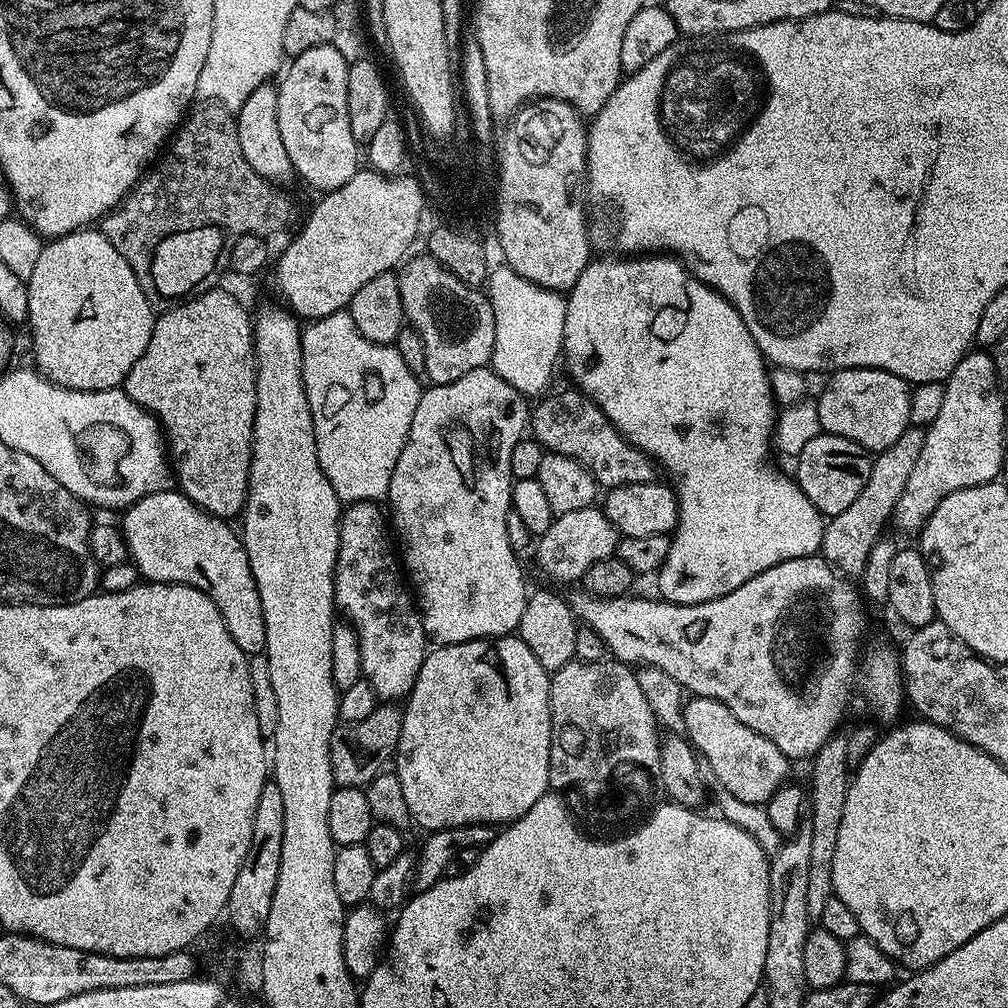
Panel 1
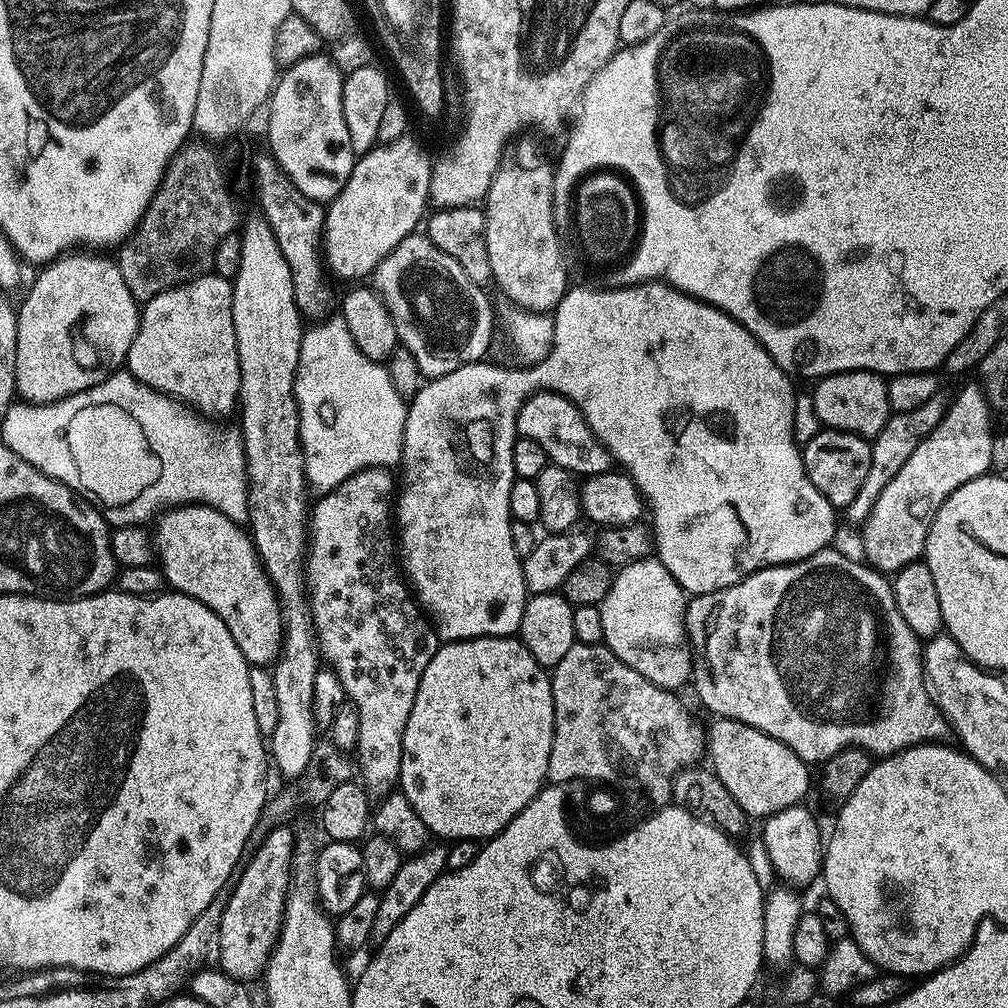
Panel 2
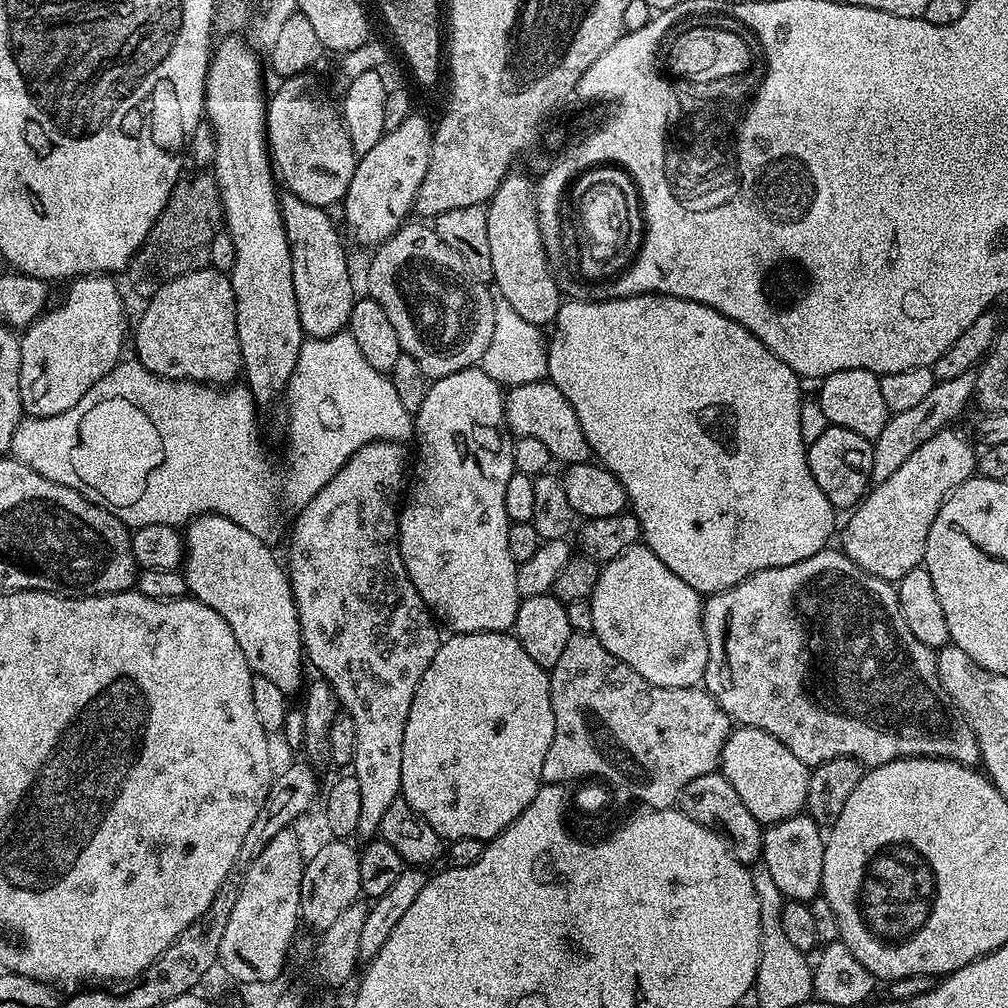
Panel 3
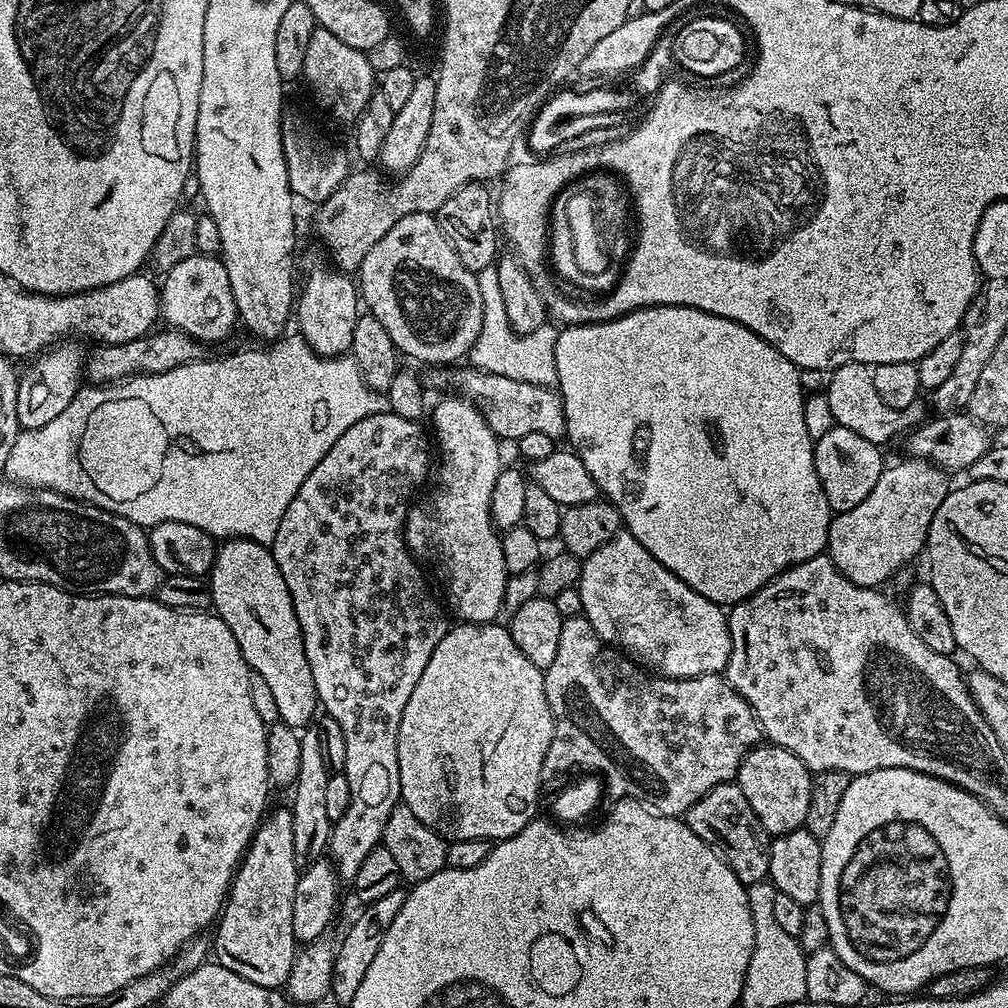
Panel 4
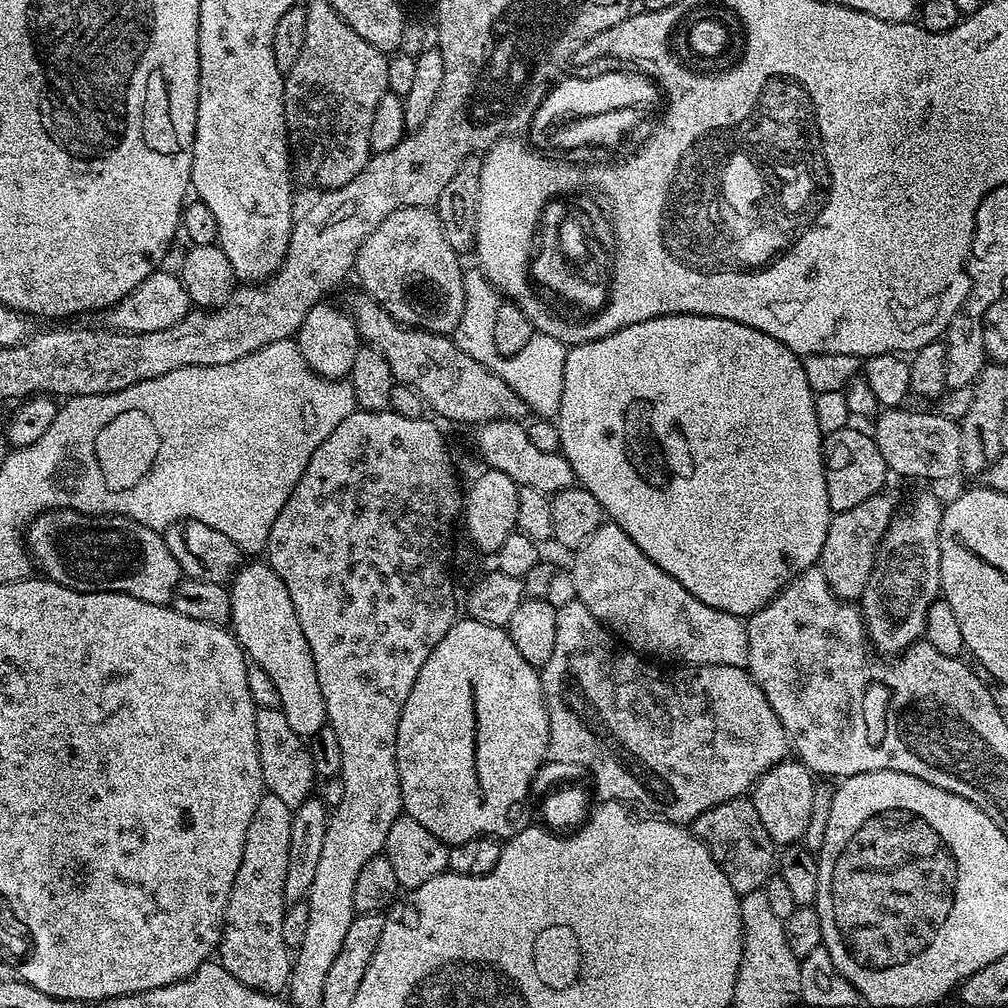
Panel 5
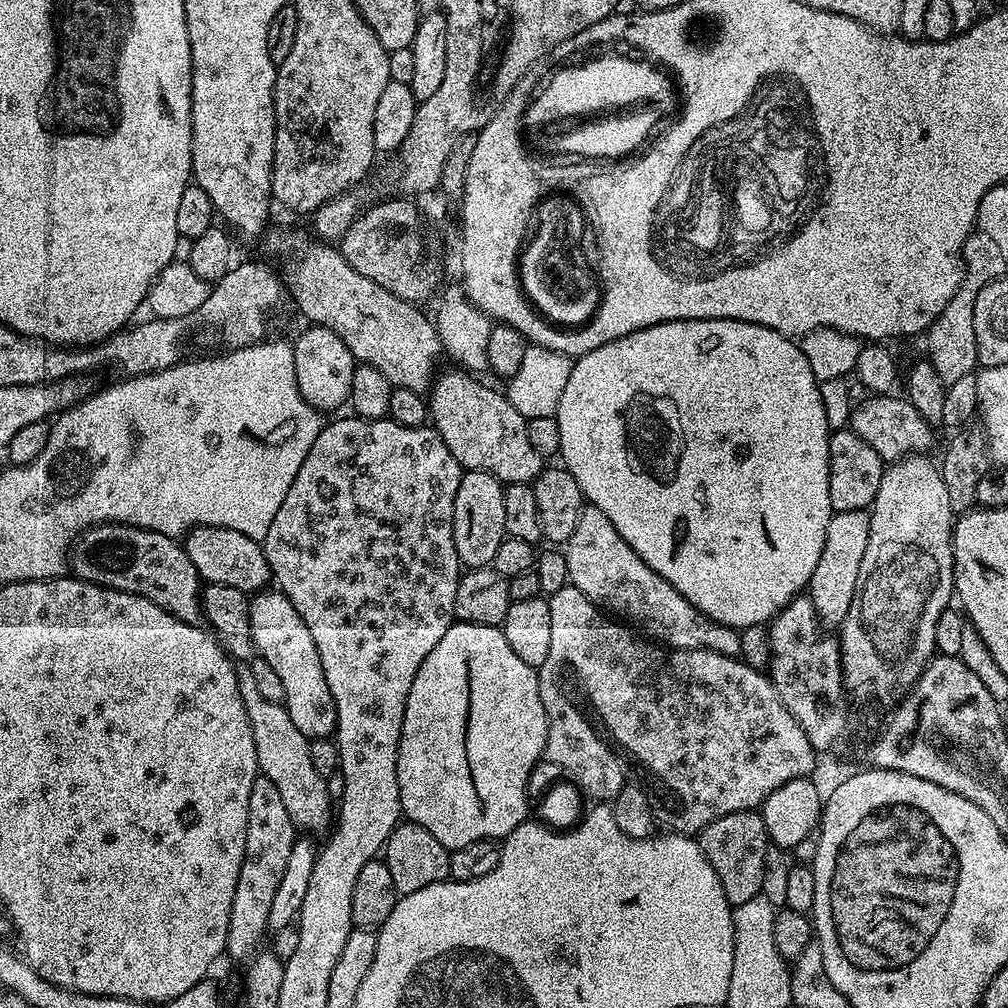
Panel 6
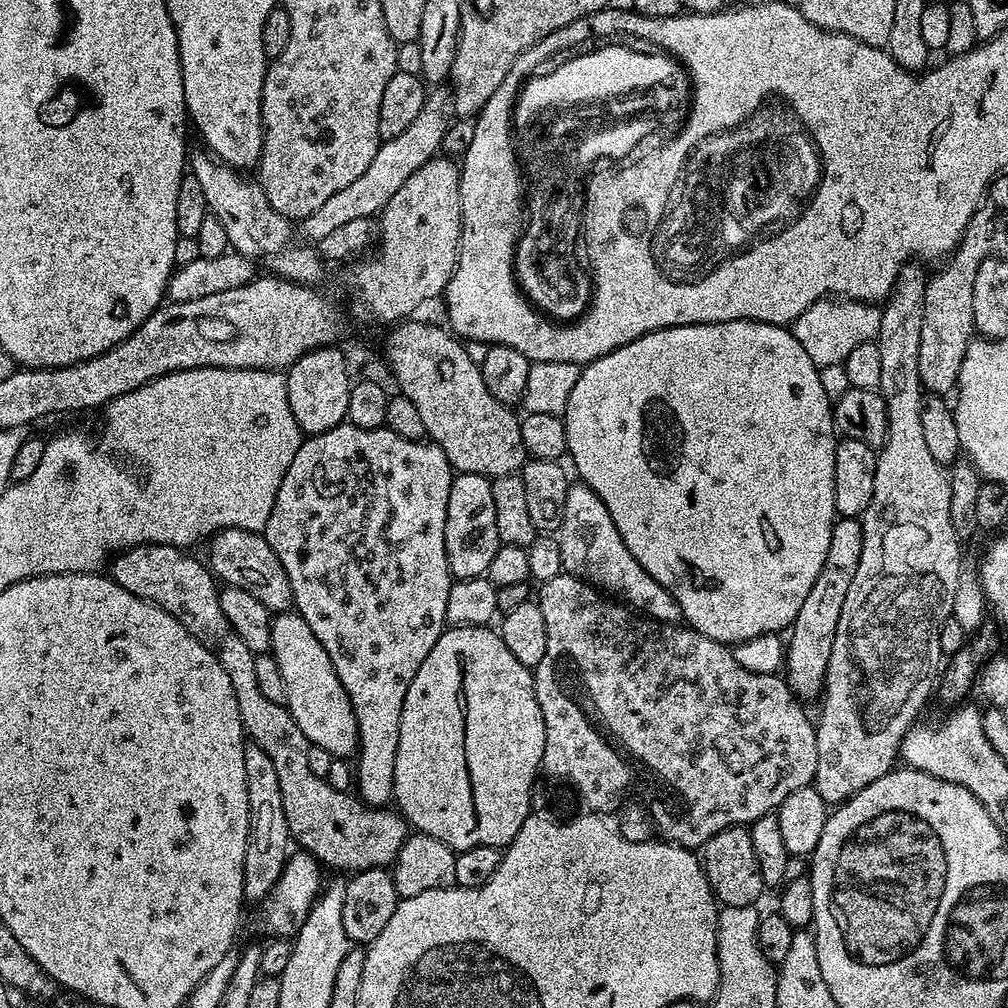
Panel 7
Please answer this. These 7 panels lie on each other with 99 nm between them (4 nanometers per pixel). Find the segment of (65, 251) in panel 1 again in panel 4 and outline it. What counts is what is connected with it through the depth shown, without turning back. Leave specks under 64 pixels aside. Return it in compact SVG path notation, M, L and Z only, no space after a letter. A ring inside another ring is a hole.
M57 342L31 361L28 369L23 369L18 386L18 422L21 429L46 426L53 418L58 418L70 402L74 402L82 387L82 373L86 368L86 352L76 342Z

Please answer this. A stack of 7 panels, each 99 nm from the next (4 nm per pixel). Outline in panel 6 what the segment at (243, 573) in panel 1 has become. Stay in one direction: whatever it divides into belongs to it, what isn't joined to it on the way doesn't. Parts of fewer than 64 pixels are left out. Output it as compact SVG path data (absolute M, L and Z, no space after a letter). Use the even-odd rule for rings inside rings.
M279 590L255 593L251 597L250 607L250 641L260 651L257 652L259 659L270 662L278 678L282 678L282 686L286 686L283 705L290 718L294 718L294 726L298 726L298 730L309 738L331 737L336 730L336 703L330 694L330 686L326 686L322 658L318 658L318 646L314 646L314 638L310 630L306 630L306 622L290 598Z

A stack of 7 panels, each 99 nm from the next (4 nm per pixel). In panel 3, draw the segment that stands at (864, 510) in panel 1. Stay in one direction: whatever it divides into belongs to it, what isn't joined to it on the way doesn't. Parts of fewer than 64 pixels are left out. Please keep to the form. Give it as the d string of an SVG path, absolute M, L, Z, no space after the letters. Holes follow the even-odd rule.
M971 371L966 374L958 374L958 378L946 378L936 380L933 389L930 390L926 399L920 405L913 406L911 410L902 410L895 413L888 421L886 426L882 426L882 434L872 445L872 478L876 484L886 482L890 474L898 471L898 466L922 446L934 434L938 434L943 428L955 425L956 419L964 412L964 407L973 403L976 394L976 372Z

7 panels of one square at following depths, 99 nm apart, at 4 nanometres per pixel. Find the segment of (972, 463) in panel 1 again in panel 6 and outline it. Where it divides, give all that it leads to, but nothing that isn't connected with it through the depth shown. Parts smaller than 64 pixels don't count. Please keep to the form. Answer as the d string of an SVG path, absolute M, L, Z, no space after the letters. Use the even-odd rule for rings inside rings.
M865 510L832 513L830 526L826 526L826 546L822 546L822 558L818 558L818 566L814 566L814 574L806 589L821 625L839 626L843 624L846 614L850 614L862 554L866 554L866 542L870 542L870 520L871 515Z

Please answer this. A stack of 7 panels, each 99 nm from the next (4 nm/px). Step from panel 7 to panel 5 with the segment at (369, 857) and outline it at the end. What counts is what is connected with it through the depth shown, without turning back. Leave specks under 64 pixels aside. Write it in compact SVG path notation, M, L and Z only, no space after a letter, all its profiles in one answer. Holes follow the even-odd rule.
M53 508L51 512L41 512L31 524L26 528L26 547L30 553L30 559L37 569L40 568L47 579L58 582L67 588L73 588L79 592L121 592L122 594L130 594L134 598L138 598L142 602L154 602L155 604L171 605L172 595L176 589L176 585L182 579L182 573L178 562L174 558L174 554L170 554L170 550L166 546L163 535L155 528L147 528L133 520L127 520L124 516L98 516L95 514L85 514L75 512L69 508ZM279 708L256 709L256 737L264 788L271 795L282 798L282 802L286 802L286 806L293 810L302 806L302 802L306 802L313 795L312 787L316 788L318 784L305 737L290 730L290 722L286 722L286 714Z

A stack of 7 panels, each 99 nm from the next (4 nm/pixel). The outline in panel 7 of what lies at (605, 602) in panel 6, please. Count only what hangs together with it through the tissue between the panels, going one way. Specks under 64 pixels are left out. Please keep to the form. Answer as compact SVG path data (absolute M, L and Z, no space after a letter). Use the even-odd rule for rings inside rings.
M583 482L573 483L568 489L558 539L563 571L567 575L585 580L593 588L611 594L617 601L664 624L674 624L681 619L678 602L674 602L671 594L658 582L654 582L646 570L642 570L638 558L634 558L626 542L622 542L622 534L618 534L614 518L610 518L610 510L606 510L602 498L598 498L598 494L594 494L594 490L590 490Z

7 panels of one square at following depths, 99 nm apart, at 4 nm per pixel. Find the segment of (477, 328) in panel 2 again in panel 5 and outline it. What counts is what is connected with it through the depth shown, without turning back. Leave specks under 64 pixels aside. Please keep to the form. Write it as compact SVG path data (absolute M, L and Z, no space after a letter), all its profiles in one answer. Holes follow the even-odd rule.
M431 207L399 208L362 242L356 252L354 272L355 275L360 275L360 284L364 287L361 289L372 299L380 301L382 310L386 310L390 318L394 318L405 328L421 328L424 332L448 336L455 333L464 309L464 268L460 260L461 257L450 246L450 242L446 242L442 222Z

